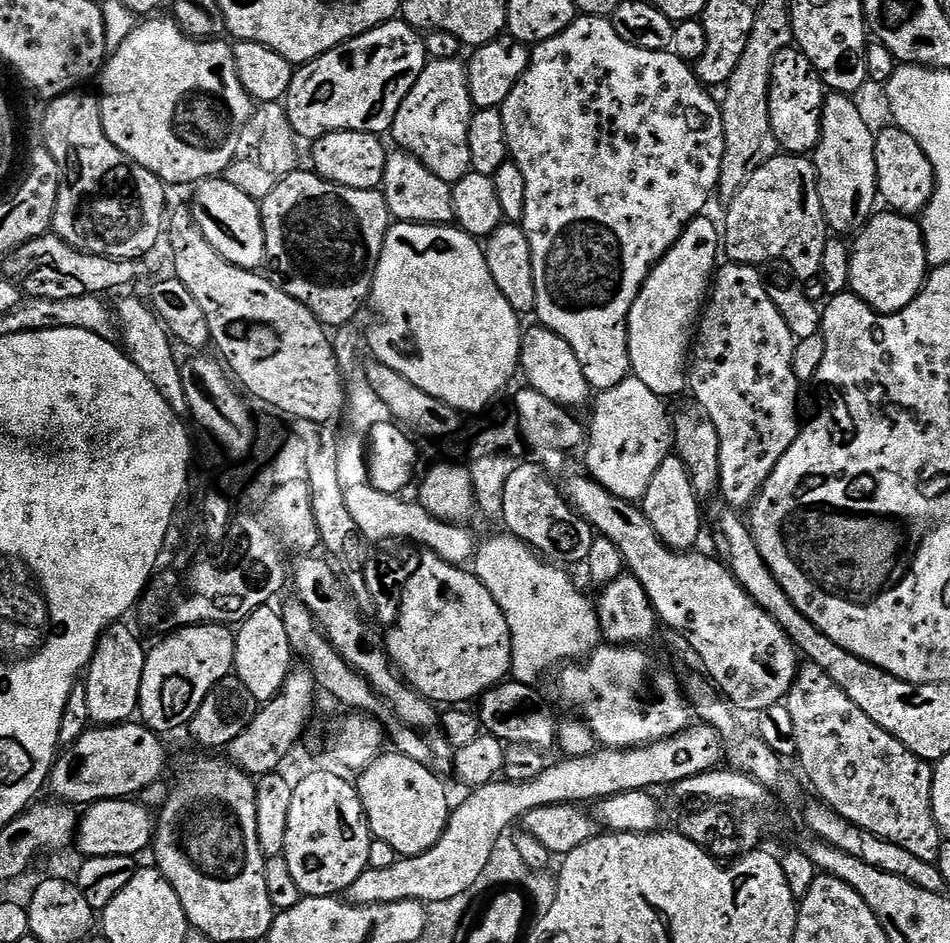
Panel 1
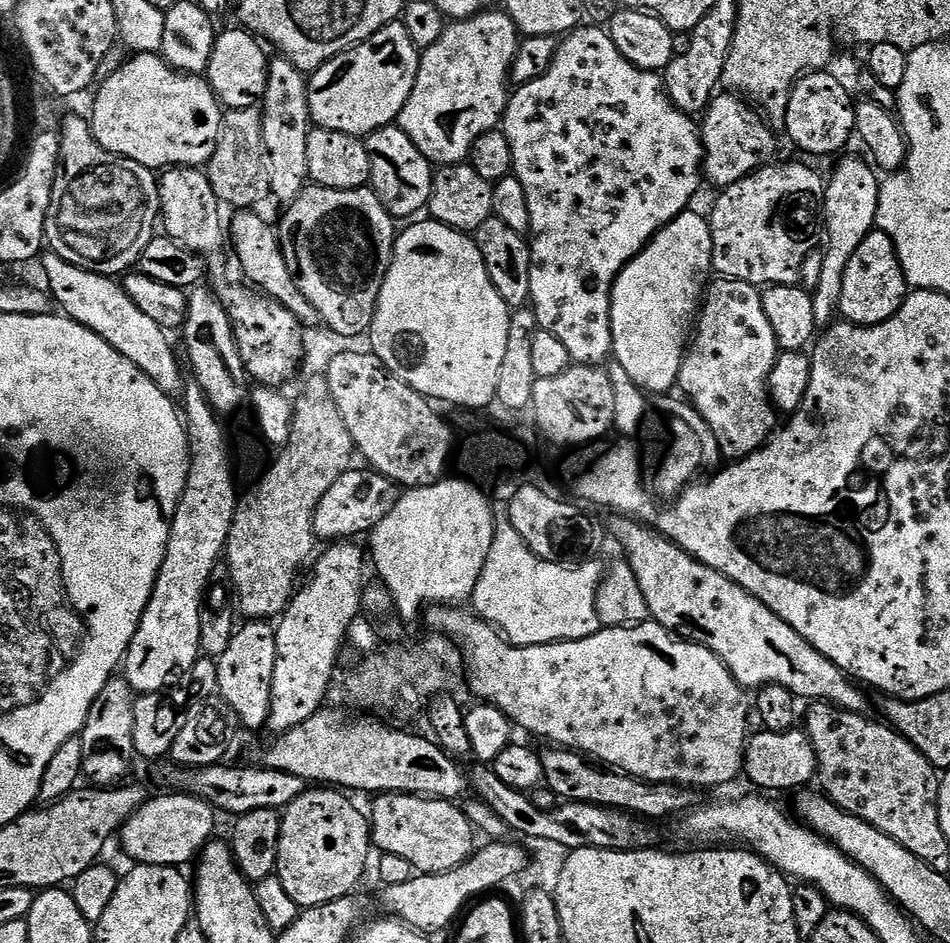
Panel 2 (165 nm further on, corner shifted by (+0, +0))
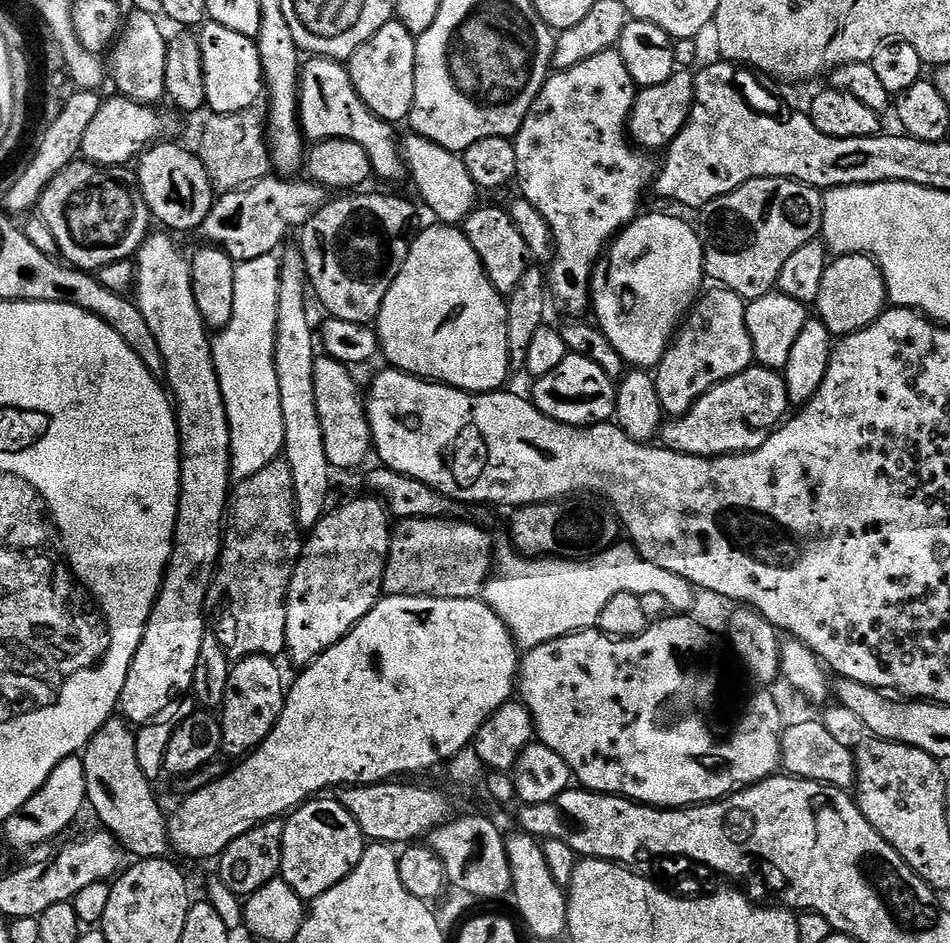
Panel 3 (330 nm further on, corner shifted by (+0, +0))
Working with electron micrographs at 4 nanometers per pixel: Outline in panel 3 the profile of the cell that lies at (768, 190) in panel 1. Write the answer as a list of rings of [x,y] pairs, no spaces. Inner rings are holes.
[[[762,176],[710,201],[699,209],[698,216],[707,279],[717,280],[717,285],[751,302],[773,291],[790,256],[821,235],[824,197],[821,189],[801,180]]]

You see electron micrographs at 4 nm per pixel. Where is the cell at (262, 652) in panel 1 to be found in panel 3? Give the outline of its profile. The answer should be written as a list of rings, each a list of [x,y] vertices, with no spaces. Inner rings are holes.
[[[253,654],[237,659],[231,665],[222,711],[218,716],[222,730],[222,752],[225,757],[247,756],[267,738],[272,727],[278,722],[284,709],[286,680],[284,684],[283,678],[280,677],[280,668],[276,663],[273,657]]]

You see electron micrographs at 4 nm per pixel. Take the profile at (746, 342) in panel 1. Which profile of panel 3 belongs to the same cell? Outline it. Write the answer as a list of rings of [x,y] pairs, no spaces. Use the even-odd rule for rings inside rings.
[[[723,286],[715,290],[717,292],[712,292],[709,296],[699,297],[698,303],[689,311],[678,335],[668,345],[654,369],[658,398],[669,417],[686,415],[692,409],[693,402],[714,385],[753,367],[746,301],[743,296],[729,292]]]

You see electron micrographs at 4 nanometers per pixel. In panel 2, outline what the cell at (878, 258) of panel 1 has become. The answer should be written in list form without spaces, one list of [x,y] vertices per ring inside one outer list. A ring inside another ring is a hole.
[[[873,230],[864,239],[862,246],[854,250],[854,258],[846,266],[846,274],[842,282],[842,294],[838,312],[845,321],[854,324],[880,324],[883,320],[888,320],[894,313],[904,305],[904,300],[910,295],[910,285],[907,277],[904,276],[903,266],[900,264],[899,254],[896,252],[896,243],[884,232]]]

